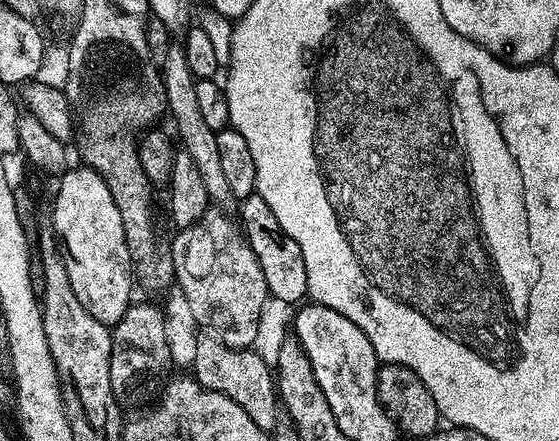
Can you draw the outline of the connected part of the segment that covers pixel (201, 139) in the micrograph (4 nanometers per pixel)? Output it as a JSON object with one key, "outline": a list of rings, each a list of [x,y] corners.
{"outline":[[[170,41],[163,51],[165,59],[159,62],[161,83],[165,89],[165,105],[168,117],[173,117],[173,126],[177,129],[176,141],[180,149],[186,150],[195,159],[195,165],[199,168],[203,185],[207,188],[210,199],[217,204],[230,201],[231,195],[227,188],[227,179],[223,173],[223,164],[219,157],[219,144],[217,143],[217,131],[207,128],[199,109],[199,103],[195,97],[195,88],[198,79],[193,77],[191,68],[187,68],[187,56],[184,45],[180,41]]]}

